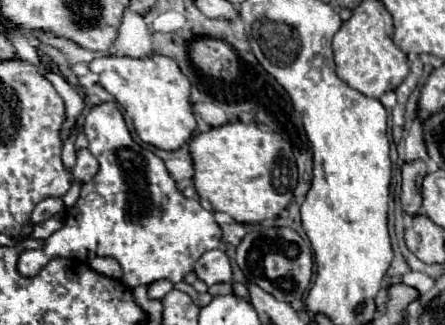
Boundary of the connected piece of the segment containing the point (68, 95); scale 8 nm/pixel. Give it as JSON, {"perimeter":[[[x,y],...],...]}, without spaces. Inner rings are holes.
{"perimeter":[[[42,69],[42,73],[44,73],[44,77],[54,85],[54,89],[58,91],[58,95],[64,99],[64,103],[66,103],[66,123],[64,123],[64,127],[62,127],[62,139],[66,139],[68,137],[68,129],[76,123],[76,119],[80,117],[80,113],[82,113],[82,109],[84,109],[84,101],[82,101],[82,97],[78,95],[78,91],[76,89],[72,89],[60,75],[56,75],[52,69]]]}

